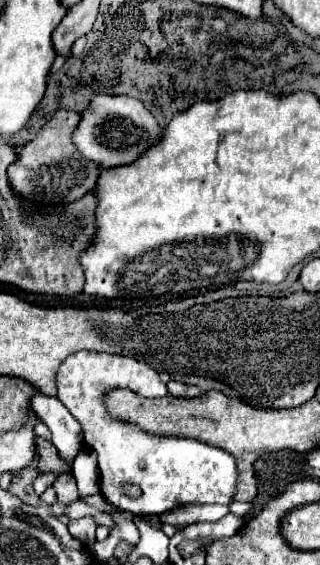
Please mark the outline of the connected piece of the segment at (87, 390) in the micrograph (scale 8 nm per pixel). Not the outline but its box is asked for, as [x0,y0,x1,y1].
[56,350,236,516]

